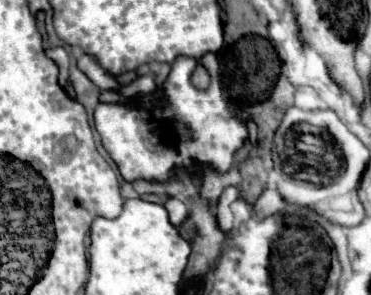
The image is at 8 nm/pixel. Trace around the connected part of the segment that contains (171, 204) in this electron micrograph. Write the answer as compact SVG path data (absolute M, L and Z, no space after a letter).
M167 198L163 206L167 208L167 212L169 212L169 220L171 220L171 224L175 224L175 226L179 226L179 224L189 216L187 204L181 202L179 198Z

